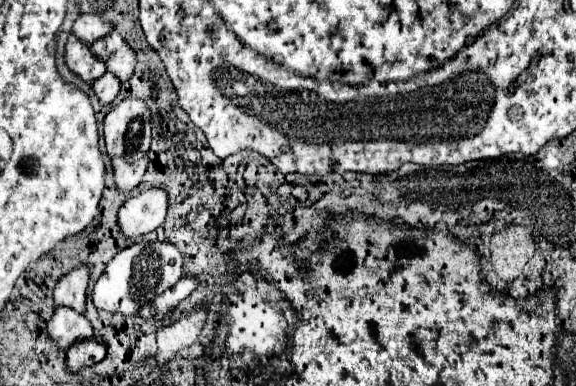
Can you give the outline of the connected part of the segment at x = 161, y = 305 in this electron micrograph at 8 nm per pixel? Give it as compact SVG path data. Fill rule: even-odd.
M182 276L182 280L172 288L166 290L162 296L158 296L156 300L152 300L144 310L142 310L142 318L146 320L164 320L168 318L168 314L186 298L192 294L192 290L196 288L196 278L188 278Z

